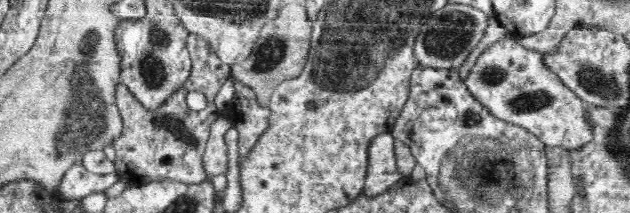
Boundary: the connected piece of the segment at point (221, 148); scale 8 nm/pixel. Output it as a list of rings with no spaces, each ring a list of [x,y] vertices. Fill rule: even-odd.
[[[219,117],[213,122],[205,145],[205,154],[202,159],[204,173],[210,178],[215,176],[226,176],[227,174],[227,143],[224,140],[224,132],[227,118]]]

